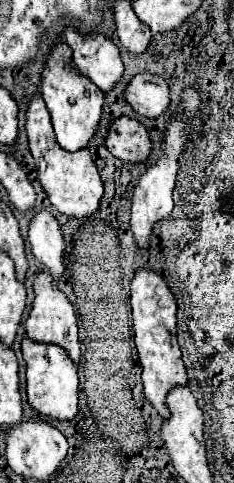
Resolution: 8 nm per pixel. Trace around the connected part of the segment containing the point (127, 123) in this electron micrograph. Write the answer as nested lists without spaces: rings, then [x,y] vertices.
[[[120,117],[110,125],[106,145],[114,157],[128,163],[144,163],[152,153],[152,141],[146,127],[128,117]]]

